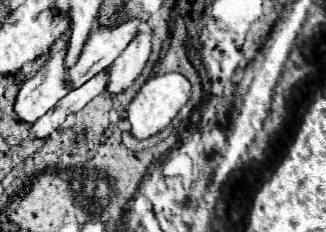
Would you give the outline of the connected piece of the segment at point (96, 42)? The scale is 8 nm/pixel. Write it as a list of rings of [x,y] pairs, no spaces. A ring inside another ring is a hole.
[[[139,19],[119,21],[115,25],[97,25],[83,47],[79,61],[69,69],[67,81],[71,83],[71,87],[83,85],[95,73],[107,69],[121,55],[121,51],[129,45],[139,29]]]

